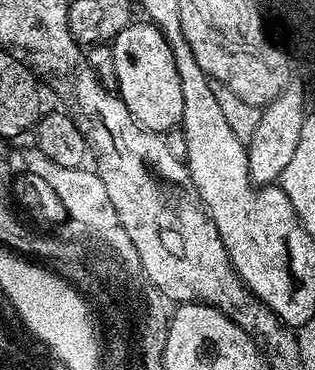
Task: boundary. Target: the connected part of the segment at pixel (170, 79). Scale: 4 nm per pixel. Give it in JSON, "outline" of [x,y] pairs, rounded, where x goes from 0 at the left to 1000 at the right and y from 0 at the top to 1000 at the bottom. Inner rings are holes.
{"outline":[[[422,54],[410,59],[400,76],[387,76],[387,86],[375,86],[375,97],[359,103],[352,116],[356,149],[362,151],[362,195],[368,197],[368,243],[378,251],[381,268],[400,281],[400,292],[413,292],[413,314],[425,314],[425,324],[438,324],[444,341],[457,341],[467,351],[498,357],[530,357],[556,351],[571,338],[578,324],[578,216],[565,216],[565,173],[552,173],[552,141],[540,130],[540,119],[527,108],[521,89],[508,84],[486,62],[467,54]]]}

